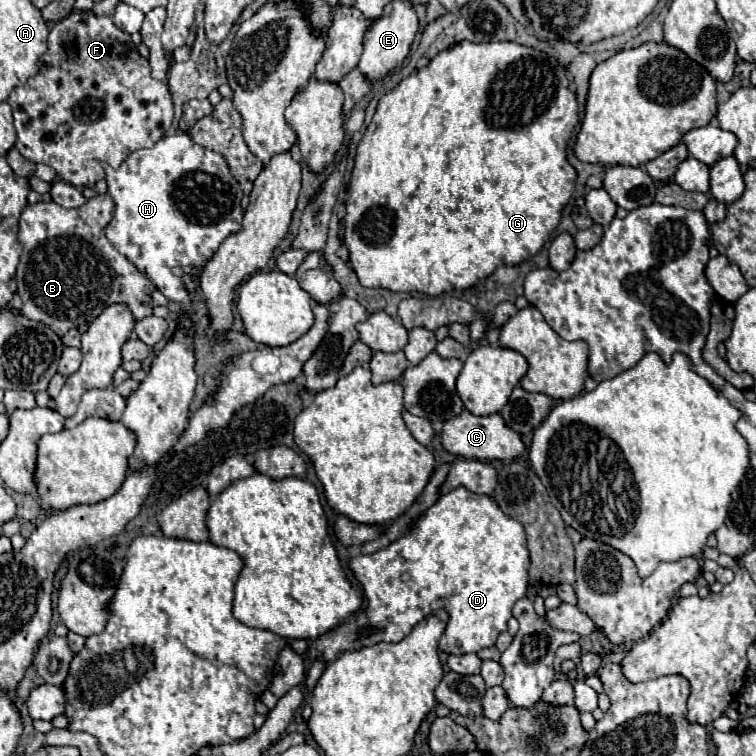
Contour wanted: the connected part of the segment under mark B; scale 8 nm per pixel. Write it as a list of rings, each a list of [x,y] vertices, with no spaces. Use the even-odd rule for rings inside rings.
[[[97,195],[79,209],[63,209],[57,203],[27,205],[19,219],[19,241],[23,243],[21,263],[17,267],[17,293],[23,299],[21,313],[33,321],[51,327],[59,337],[79,325],[89,325],[107,305],[125,303],[135,319],[151,315],[151,293],[155,285],[125,255],[121,255],[107,239],[105,229],[113,219],[115,203],[109,195]]]

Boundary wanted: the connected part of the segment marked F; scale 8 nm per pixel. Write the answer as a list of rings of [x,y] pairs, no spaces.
[[[73,11],[53,25],[47,51],[39,59],[39,73],[25,85],[15,87],[7,101],[13,109],[19,153],[33,163],[53,167],[63,181],[75,187],[95,187],[97,181],[105,179],[103,163],[119,167],[133,151],[153,147],[173,121],[169,85],[151,77],[151,65],[139,55],[131,35],[115,27],[111,17],[97,17],[93,11]]]

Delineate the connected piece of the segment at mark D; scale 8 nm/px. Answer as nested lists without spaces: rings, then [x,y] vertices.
[[[457,487],[451,493],[441,495],[405,537],[399,537],[377,553],[353,557],[349,569],[361,583],[367,605],[333,631],[311,641],[307,649],[309,661],[331,663],[345,651],[357,651],[359,647],[377,643],[399,643],[423,617],[439,609],[445,609],[449,615],[445,633],[439,641],[439,651],[447,655],[467,655],[493,647],[497,635],[507,629],[511,607],[517,599],[525,597],[529,551],[523,527],[515,519],[505,517],[493,497],[475,495],[465,487]]]

